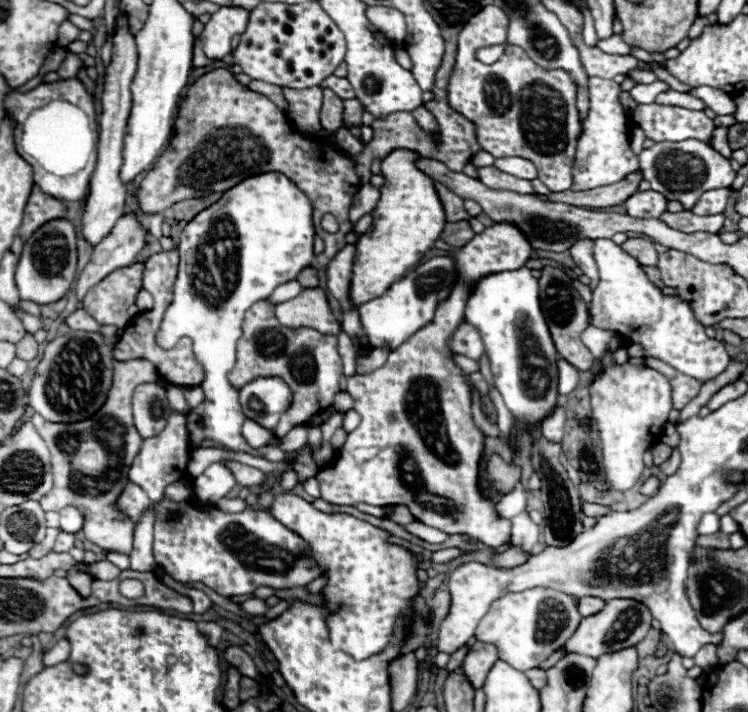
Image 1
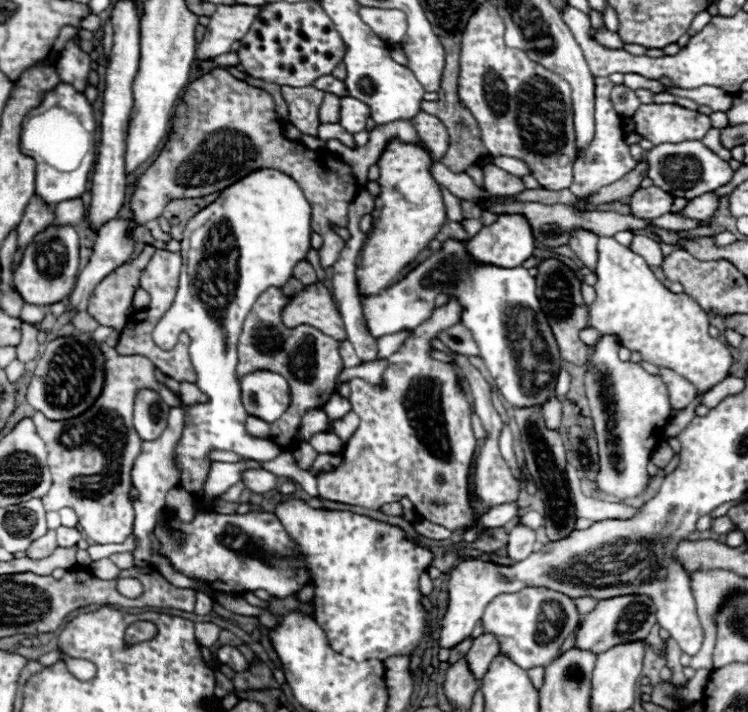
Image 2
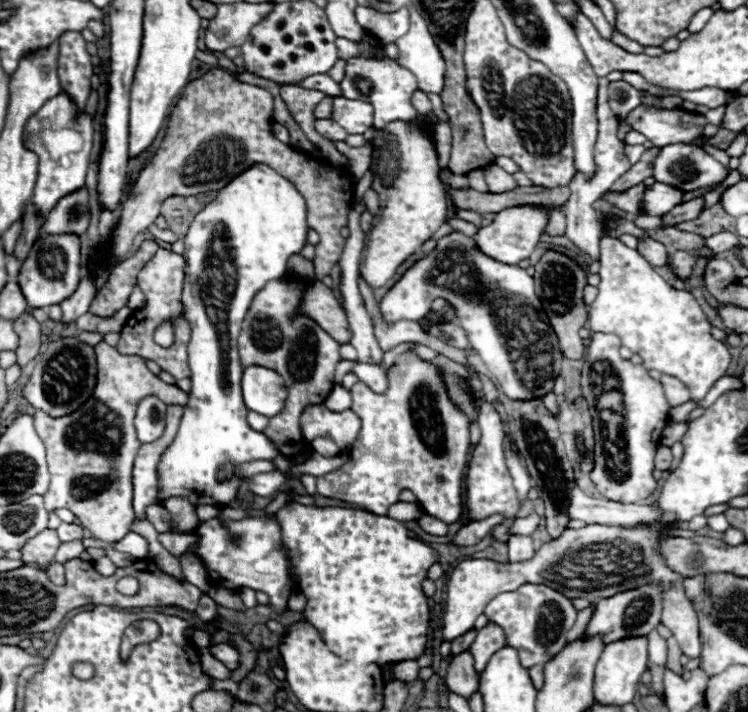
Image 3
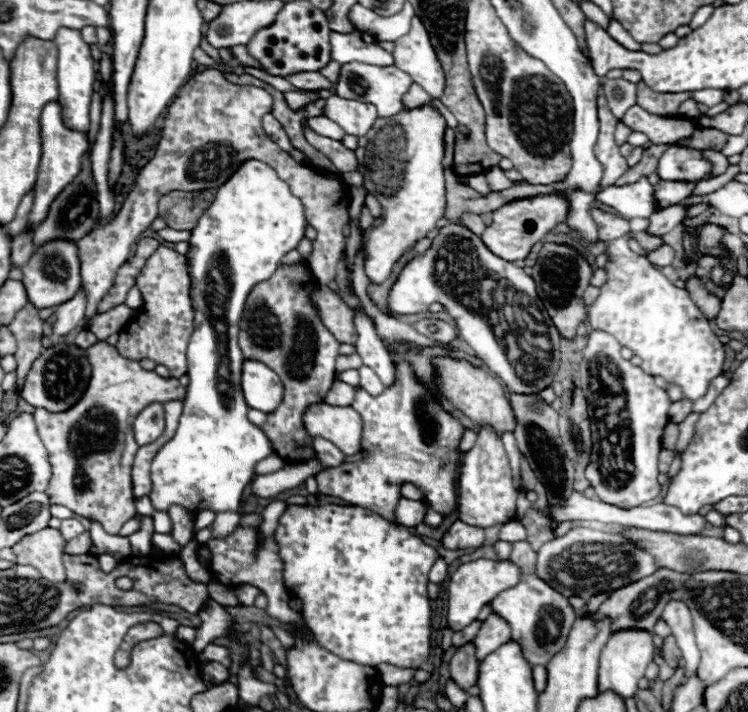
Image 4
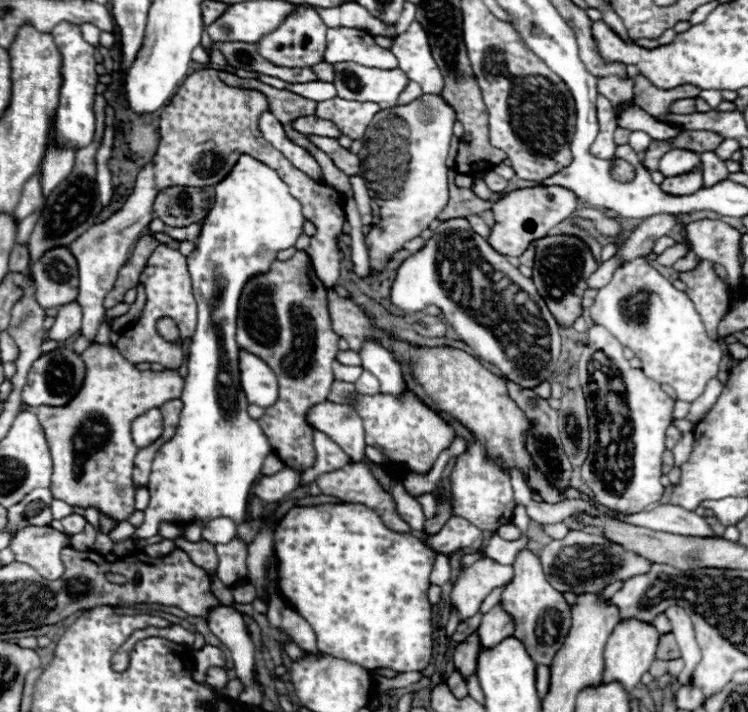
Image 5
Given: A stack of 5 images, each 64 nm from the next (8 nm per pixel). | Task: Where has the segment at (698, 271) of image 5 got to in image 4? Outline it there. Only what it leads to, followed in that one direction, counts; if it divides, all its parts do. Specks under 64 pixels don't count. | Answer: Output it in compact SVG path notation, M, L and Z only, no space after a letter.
M690 278L688 284L686 284L686 290L690 292L692 300L698 304L698 308L704 312L706 318L716 318L716 314L720 310L720 304L722 304L720 298L708 294L698 278Z

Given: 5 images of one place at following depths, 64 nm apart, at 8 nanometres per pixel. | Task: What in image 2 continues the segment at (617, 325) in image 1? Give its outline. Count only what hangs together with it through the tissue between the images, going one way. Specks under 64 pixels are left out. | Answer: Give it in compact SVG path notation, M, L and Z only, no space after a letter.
M598 238L598 286L594 288L596 300L588 306L588 326L596 328L602 334L616 334L620 338L620 344L628 350L640 352L642 360L678 372L698 388L698 394L710 390L714 384L728 376L728 370L732 366L732 354L722 340L714 340L708 334L708 316L700 310L700 306L686 294L668 292L662 286L662 282L656 280L656 276L652 274L650 266L642 260L642 256L618 244L614 238Z

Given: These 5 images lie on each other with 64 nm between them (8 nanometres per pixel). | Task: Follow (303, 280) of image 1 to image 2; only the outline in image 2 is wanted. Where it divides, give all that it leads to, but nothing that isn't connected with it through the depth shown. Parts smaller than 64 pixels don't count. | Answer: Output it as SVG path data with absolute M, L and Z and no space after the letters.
M302 260L302 262L296 264L292 276L294 276L296 280L300 280L304 286L308 286L308 284L316 284L316 282L318 282L318 276L316 276L314 268L312 268L310 262L306 262L306 260Z

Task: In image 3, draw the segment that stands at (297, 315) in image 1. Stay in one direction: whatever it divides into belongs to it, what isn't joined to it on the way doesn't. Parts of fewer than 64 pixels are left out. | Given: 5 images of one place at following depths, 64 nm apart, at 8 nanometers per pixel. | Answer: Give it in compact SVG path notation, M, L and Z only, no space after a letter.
M314 282L312 286L308 286L300 302L300 312L306 314L312 322L316 322L324 332L328 332L340 344L350 342L350 328L344 310L336 300L334 292L322 282Z

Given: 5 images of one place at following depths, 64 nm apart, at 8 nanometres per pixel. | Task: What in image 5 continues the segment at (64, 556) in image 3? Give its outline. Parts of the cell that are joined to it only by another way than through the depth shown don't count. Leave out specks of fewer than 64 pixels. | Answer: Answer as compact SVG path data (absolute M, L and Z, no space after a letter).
M88 524L86 526L86 532L80 532L78 536L74 536L72 540L70 540L70 548L72 550L78 550L78 552L82 552L82 550L90 550L92 548L92 544L94 544L94 528Z

